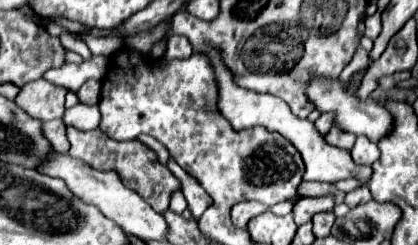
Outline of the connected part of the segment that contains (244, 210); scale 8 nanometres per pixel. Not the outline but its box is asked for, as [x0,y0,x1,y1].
[232,202,266,228]

